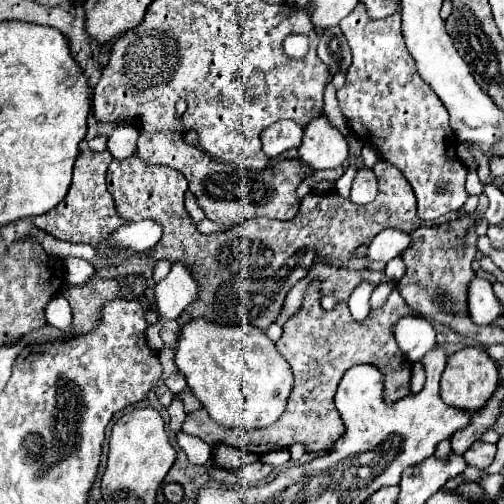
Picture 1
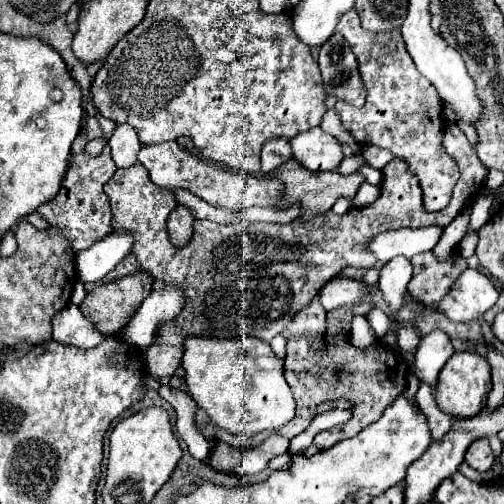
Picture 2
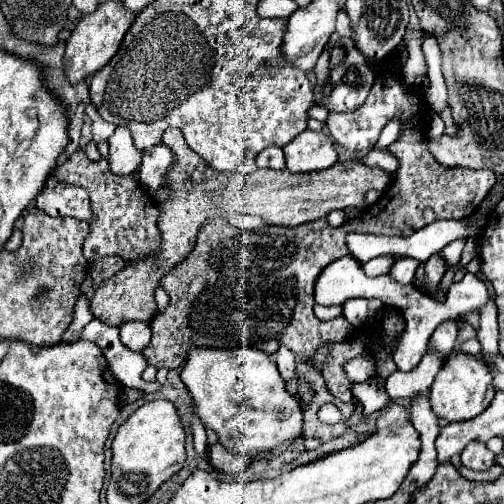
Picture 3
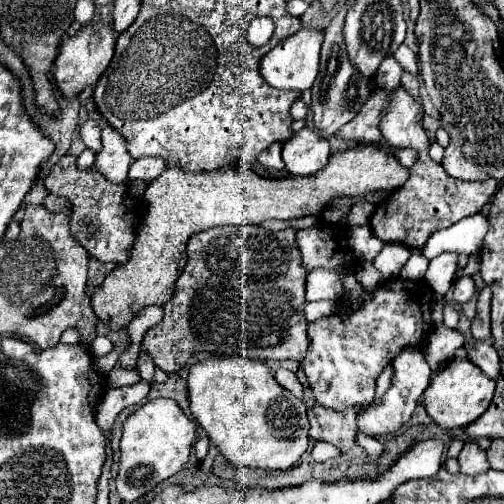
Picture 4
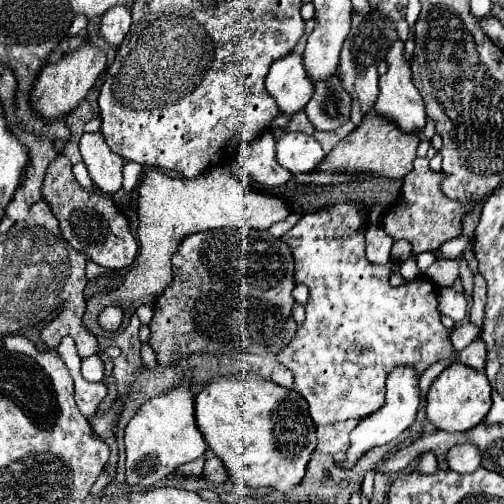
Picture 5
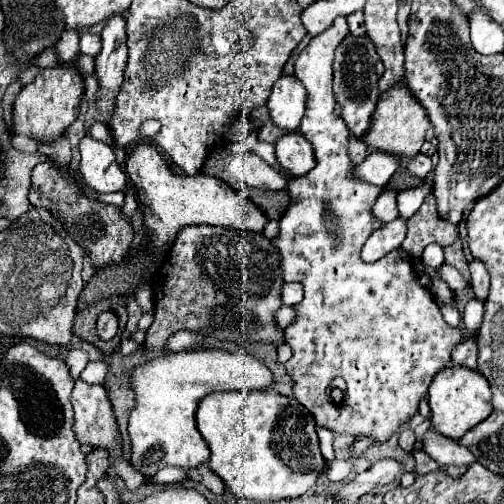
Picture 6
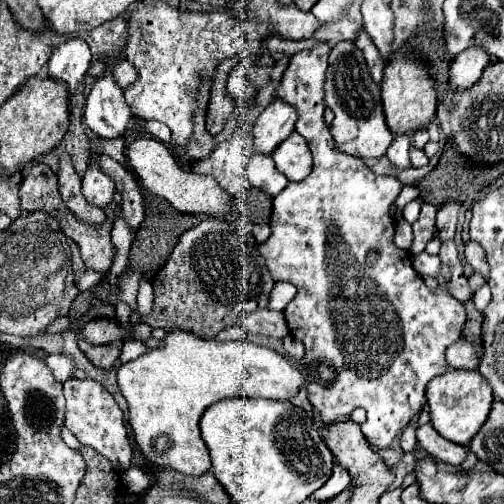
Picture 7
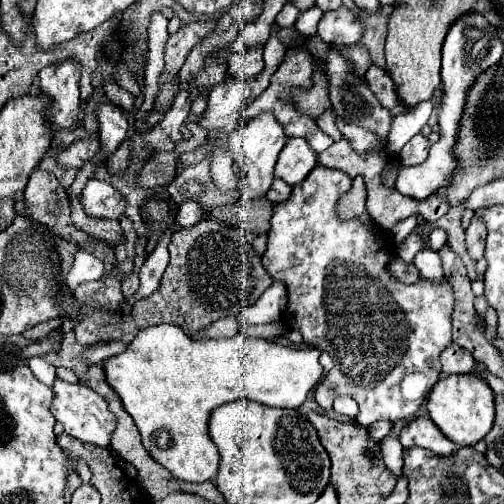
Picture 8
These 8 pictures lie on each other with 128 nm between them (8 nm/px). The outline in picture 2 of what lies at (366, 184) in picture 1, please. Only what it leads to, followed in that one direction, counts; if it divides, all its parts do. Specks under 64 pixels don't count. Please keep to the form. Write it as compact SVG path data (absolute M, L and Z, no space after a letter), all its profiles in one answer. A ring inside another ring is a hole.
M364 182L362 188L358 190L358 194L354 196L352 206L356 206L356 208L370 206L378 196L380 196L380 188L378 188L378 186L372 186L372 184L368 184L368 182Z

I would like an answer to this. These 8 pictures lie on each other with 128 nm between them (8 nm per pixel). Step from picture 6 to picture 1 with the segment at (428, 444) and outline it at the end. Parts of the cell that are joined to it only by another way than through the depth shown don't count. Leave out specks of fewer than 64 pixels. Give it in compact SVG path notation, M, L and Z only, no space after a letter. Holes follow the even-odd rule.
M482 440L474 442L466 452L464 452L464 460L468 466L474 466L478 470L486 470L496 454L496 446L494 444L486 444Z

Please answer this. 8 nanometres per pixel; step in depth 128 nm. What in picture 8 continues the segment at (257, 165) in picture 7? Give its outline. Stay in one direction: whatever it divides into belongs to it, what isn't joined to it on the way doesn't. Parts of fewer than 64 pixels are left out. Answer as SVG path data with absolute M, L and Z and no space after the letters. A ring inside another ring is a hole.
M274 178L274 184L272 184L272 188L268 190L268 196L266 196L266 198L268 198L272 204L280 204L280 202L288 200L290 194L292 194L292 186L284 184L284 180L280 180L280 178Z

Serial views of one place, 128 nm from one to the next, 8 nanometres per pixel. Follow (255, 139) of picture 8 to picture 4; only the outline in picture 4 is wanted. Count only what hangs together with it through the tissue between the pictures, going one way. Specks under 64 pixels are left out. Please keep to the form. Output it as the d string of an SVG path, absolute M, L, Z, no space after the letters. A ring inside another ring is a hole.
M302 28L298 34L282 40L276 48L272 48L260 62L260 74L272 88L280 90L294 90L304 92L312 88L316 76L318 76L318 60L320 60L320 48L322 48L324 32L322 30L310 30Z

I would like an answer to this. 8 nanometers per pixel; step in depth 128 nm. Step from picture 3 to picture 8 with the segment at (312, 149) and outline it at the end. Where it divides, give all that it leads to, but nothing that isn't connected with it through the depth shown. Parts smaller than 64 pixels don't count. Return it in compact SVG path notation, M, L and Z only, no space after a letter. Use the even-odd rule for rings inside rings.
M288 138L278 154L274 174L276 178L294 186L302 182L314 166L316 166L316 154L308 146L308 142L304 138Z

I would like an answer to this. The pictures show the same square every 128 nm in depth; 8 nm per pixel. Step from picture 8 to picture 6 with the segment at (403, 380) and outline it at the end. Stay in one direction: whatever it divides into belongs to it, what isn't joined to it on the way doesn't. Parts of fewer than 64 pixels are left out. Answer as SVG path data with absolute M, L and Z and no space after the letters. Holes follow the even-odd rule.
M338 18L332 28L312 38L296 58L294 76L306 88L306 114L298 130L314 146L316 168L306 176L288 182L292 202L278 220L280 232L272 238L272 246L282 258L280 268L284 282L300 282L304 286L304 300L294 306L296 318L284 330L284 338L294 350L294 356L286 362L286 368L296 382L294 398L310 410L318 426L354 438L368 436L382 444L398 430L398 426L418 412L418 402L426 396L432 378L450 364L450 352L460 344L464 334L460 328L452 328L444 322L434 296L420 286L418 274L408 260L408 252L396 248L374 264L366 264L360 258L360 250L368 236L384 226L384 222L378 222L372 214L372 204L384 188L362 182L354 174L356 164L348 156L348 128L332 114L336 106L332 94L332 60L336 46L346 36L346 18ZM334 378L346 382L342 396L332 396L330 384Z

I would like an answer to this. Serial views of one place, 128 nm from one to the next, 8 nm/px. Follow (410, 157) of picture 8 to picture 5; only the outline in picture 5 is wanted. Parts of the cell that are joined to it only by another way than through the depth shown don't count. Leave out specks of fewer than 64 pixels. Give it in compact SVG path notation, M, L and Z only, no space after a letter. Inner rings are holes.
M416 158L412 172L404 178L404 188L400 194L400 200L386 212L382 218L384 230L394 238L394 240L408 240L412 244L412 254L420 254L426 250L436 252L444 240L452 240L460 236L460 226L462 226L462 216L474 208L476 202L460 204L450 198L446 198L440 190L442 174L434 174L428 168L428 158Z

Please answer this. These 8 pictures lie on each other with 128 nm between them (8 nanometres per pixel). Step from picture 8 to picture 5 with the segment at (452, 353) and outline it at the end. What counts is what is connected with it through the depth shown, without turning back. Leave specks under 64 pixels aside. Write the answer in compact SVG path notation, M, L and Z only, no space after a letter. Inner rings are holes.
M476 338L472 344L468 344L464 350L458 352L458 362L474 368L474 370L484 370L484 364L486 364L486 344Z

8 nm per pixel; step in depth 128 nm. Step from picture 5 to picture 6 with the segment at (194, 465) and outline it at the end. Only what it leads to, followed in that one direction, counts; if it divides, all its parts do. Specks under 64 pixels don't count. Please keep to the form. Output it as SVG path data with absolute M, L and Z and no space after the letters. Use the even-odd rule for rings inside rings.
M168 466L168 468L162 468L160 472L156 472L150 482L154 484L176 484L176 482L182 482L186 478L188 470L184 468L174 468L174 466Z

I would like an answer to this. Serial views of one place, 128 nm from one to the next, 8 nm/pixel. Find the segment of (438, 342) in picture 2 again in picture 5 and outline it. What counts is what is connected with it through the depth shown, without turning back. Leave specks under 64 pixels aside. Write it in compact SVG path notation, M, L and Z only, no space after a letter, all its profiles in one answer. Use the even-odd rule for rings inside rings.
M438 288L438 310L444 316L450 316L454 322L460 322L466 316L466 298L464 294L454 292L454 288Z

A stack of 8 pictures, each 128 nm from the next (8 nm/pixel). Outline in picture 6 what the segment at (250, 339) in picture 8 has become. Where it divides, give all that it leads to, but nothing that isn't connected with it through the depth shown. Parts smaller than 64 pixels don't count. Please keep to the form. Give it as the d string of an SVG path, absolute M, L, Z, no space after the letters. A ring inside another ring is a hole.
M222 348L190 350L178 354L162 354L130 372L130 386L136 394L136 406L130 412L128 434L132 442L132 466L146 478L164 466L196 468L210 458L210 450L196 430L196 408L200 400L222 390L268 390L274 374L256 356Z

